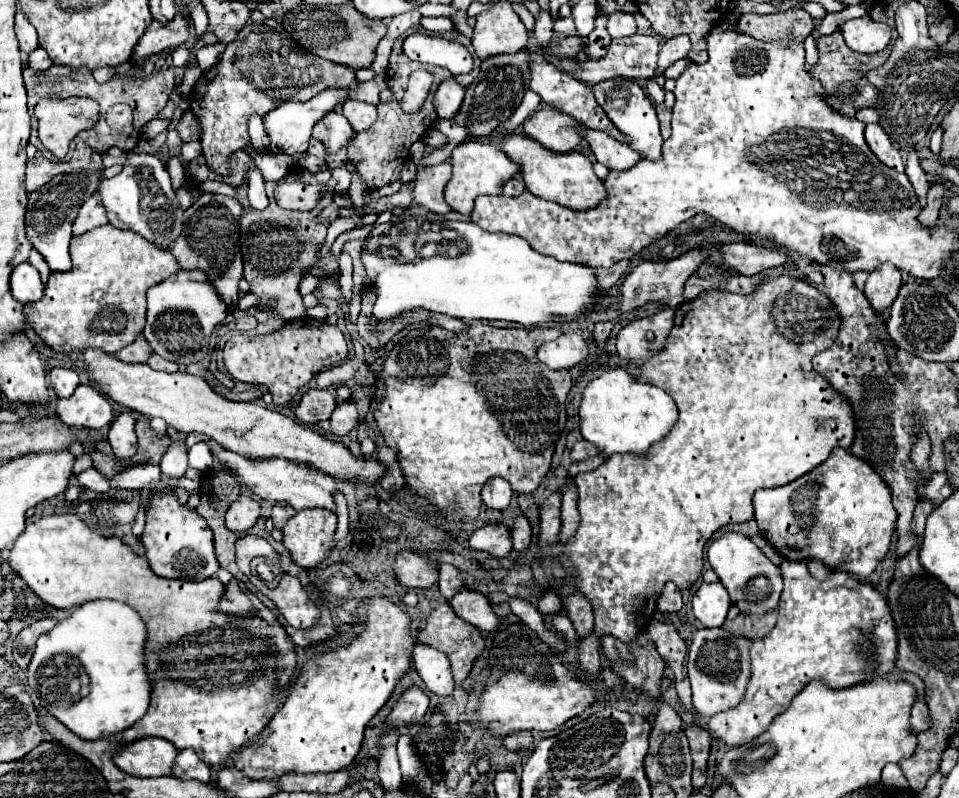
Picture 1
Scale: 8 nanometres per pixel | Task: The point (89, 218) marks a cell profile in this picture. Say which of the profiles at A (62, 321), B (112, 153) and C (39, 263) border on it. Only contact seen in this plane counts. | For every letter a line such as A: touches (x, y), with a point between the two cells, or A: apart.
A: touches (89, 230)
B: apart
C: apart

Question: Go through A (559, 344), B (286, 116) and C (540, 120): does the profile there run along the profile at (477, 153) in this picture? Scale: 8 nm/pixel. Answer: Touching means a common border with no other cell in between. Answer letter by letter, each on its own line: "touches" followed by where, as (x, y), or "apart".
A: apart
B: apart
C: apart

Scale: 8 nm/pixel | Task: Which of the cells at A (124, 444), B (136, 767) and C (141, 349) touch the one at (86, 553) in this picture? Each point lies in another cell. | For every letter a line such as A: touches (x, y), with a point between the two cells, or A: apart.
A: apart
B: touches (154, 736)
C: apart

